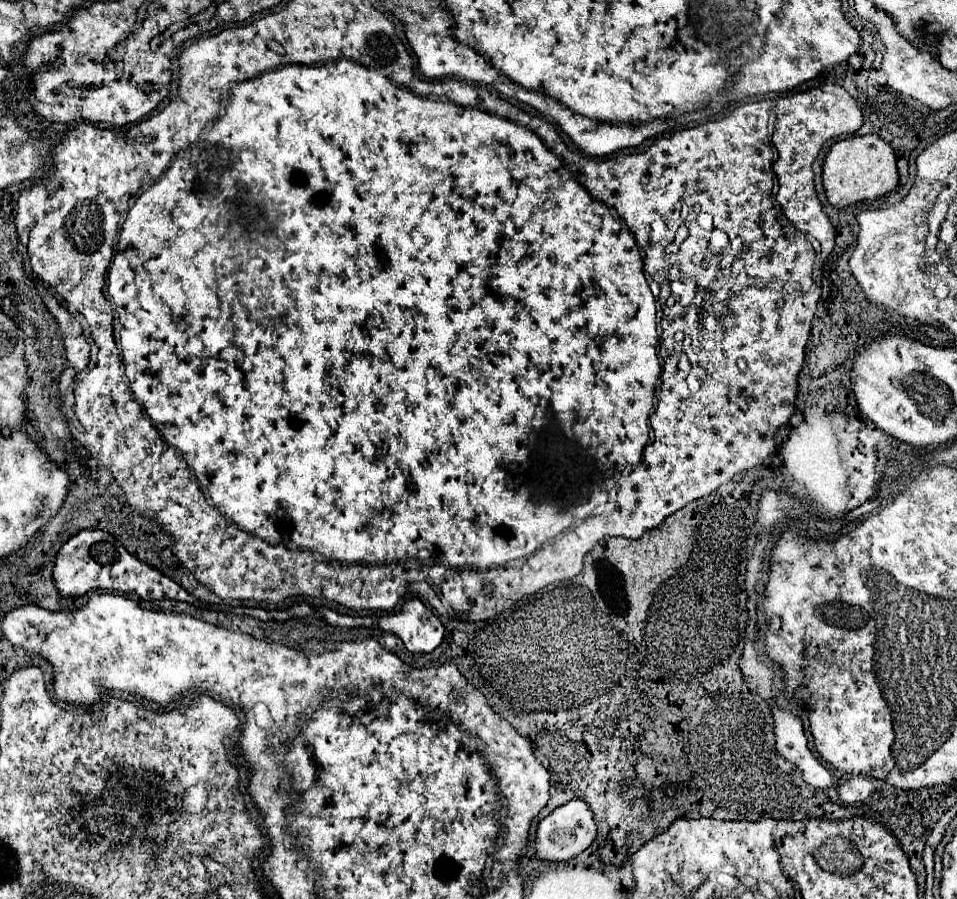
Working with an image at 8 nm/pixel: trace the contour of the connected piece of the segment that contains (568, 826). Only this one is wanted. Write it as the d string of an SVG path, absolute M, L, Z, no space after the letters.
M575 798L559 806L539 822L535 852L537 852L537 858L541 860L571 860L577 854L581 854L585 848L589 848L595 836L597 836L597 824L593 818L593 810L587 806L585 800Z

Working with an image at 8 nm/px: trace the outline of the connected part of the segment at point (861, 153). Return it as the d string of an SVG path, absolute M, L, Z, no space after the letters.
M873 134L835 142L823 162L823 186L829 202L835 208L845 208L859 200L875 200L891 192L899 180L895 160L893 148Z

